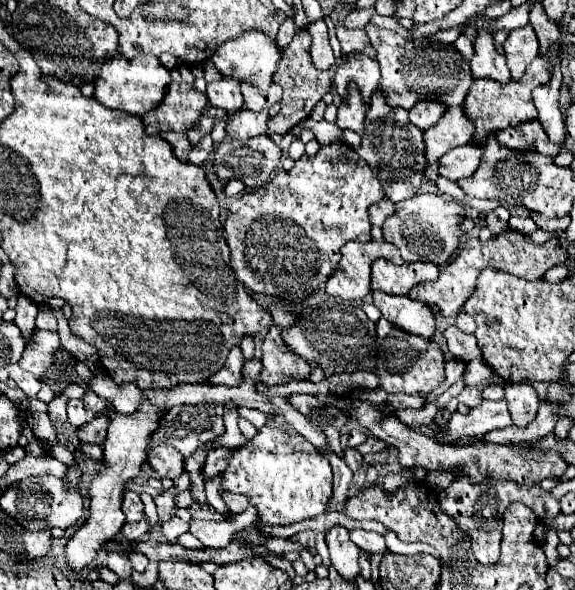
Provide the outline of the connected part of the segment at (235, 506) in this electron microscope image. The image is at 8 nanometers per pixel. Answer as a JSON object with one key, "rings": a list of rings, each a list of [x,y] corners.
{"rings":[[[222,495],[222,499],[230,507],[232,515],[238,515],[240,511],[244,511],[248,507],[248,503],[246,503],[246,499],[242,499],[242,495]]]}

